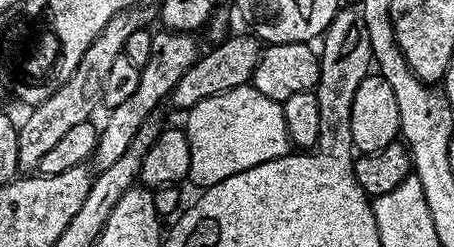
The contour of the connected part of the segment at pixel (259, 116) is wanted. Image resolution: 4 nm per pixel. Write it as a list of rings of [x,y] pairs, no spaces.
[[[251,85],[206,97],[189,108],[186,117],[190,141],[188,179],[196,182],[197,188],[212,187],[218,181],[226,181],[226,177],[234,177],[234,173],[254,169],[254,165],[289,154],[290,140],[283,106],[266,97],[266,93],[258,93]]]

